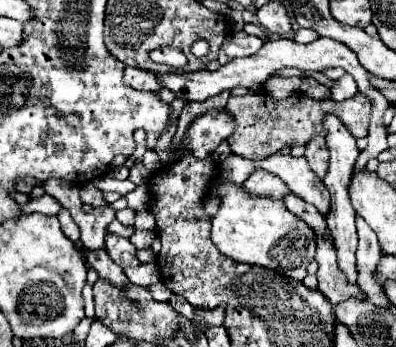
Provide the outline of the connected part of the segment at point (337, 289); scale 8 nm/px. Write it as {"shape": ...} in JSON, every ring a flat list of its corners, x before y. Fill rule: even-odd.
{"shape":[[325,239,317,241,315,259,319,263,319,271,317,271,319,287,317,289,327,297,327,301,331,305,339,305,351,297,359,299,359,301,367,299,367,295,361,291,361,287,357,283,349,283,347,277,343,275,343,271,339,269,335,249,329,241,325,241]]}

